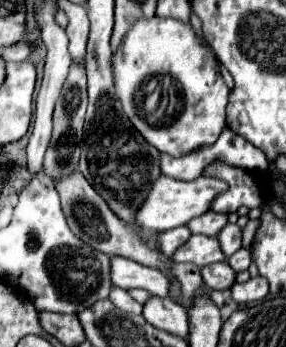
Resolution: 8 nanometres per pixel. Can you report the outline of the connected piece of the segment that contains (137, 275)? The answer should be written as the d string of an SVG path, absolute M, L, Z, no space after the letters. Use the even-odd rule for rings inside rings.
M119 256L111 258L111 280L119 288L143 288L161 298L169 296L171 286L171 280L161 270Z

